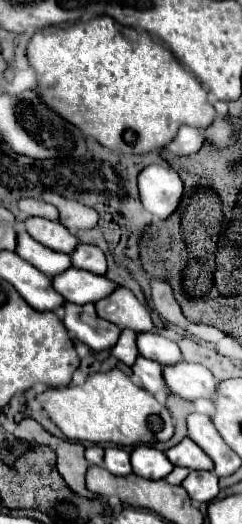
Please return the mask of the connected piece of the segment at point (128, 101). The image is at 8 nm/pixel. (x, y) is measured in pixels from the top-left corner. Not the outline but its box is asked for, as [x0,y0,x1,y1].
[27,16,215,154]

